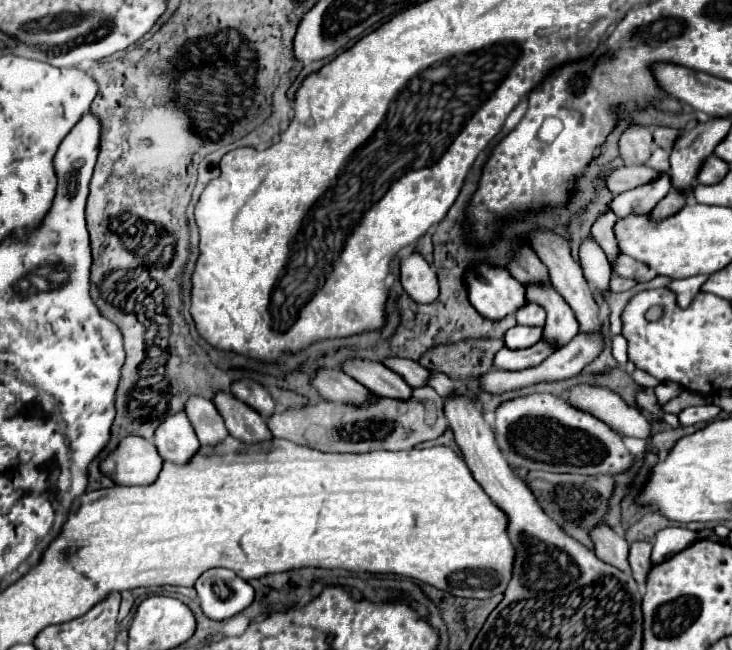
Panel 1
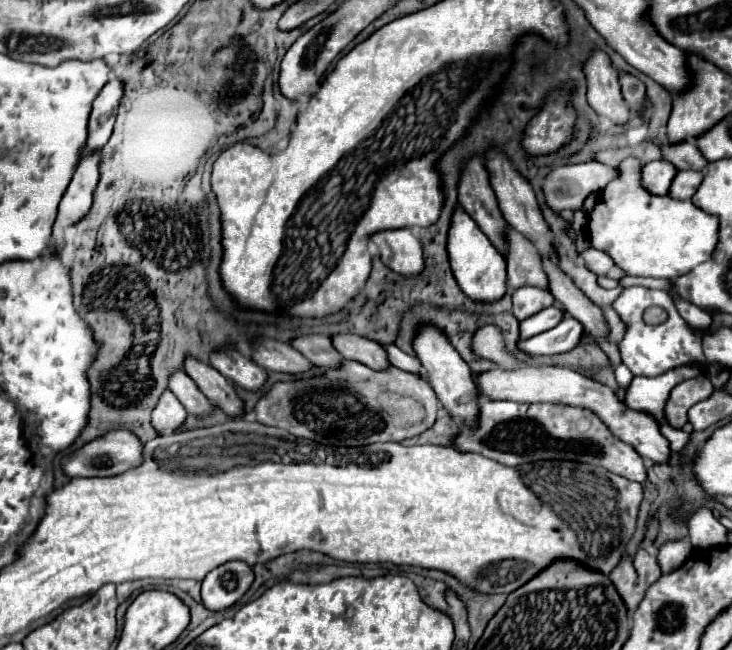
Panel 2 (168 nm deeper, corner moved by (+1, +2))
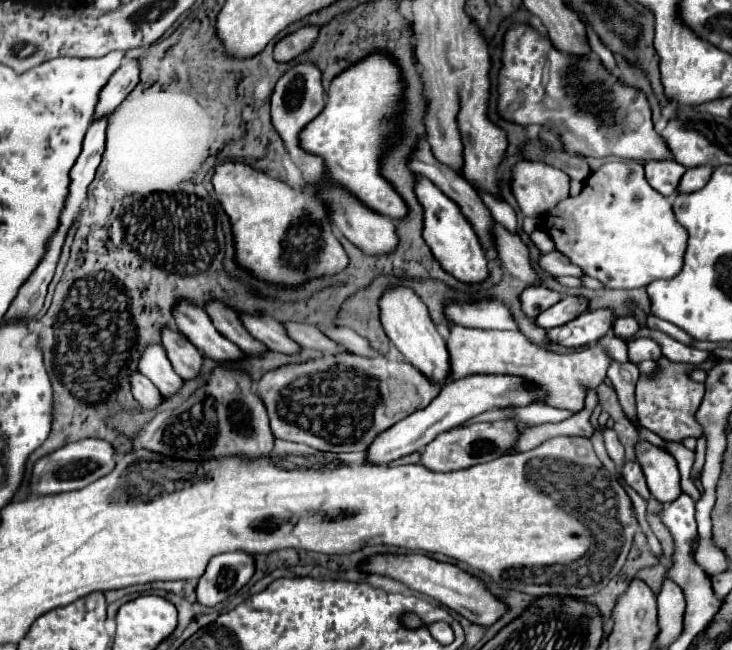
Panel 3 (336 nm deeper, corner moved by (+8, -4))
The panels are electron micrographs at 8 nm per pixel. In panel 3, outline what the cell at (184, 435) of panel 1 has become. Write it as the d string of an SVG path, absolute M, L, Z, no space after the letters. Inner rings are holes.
M133 370L129 374L129 380L131 380L131 392L143 408L157 408L159 406L163 396L147 376L143 376L139 370Z

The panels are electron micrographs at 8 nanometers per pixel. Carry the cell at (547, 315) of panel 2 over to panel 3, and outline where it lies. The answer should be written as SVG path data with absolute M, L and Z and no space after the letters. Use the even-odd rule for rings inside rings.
M567 296L563 298L561 302L557 302L555 306L547 308L545 312L541 312L537 316L537 324L551 330L555 326L563 326L567 322L571 322L573 318L577 318L579 314L583 314L589 306L589 300L587 298L581 298L581 296Z

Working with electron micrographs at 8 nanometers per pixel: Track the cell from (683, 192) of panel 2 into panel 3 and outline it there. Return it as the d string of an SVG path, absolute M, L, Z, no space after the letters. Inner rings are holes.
M697 166L697 168L691 168L683 174L683 180L679 182L679 190L677 192L695 192L695 190L701 190L709 178L713 174L713 168L711 166Z

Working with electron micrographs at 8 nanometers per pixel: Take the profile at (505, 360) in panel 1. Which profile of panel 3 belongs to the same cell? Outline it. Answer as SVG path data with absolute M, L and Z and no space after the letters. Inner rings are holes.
M611 308L587 310L567 324L551 328L549 338L557 344L579 348L579 346L591 344L591 342L599 340L601 336L605 336L607 332L611 332L613 320L615 320L615 314Z

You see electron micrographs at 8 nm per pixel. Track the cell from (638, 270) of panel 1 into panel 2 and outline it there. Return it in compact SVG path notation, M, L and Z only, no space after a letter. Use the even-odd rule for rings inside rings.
M590 248L582 252L582 260L584 260L584 266L598 276L608 276L614 280L622 280L626 276L626 272L620 266L616 266L616 262L602 250Z

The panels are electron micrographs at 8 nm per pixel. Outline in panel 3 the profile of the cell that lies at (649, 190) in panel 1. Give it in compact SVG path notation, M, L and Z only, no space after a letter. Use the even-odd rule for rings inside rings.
M651 160L645 164L647 182L663 196L671 196L677 192L679 180L685 174L685 166L671 160Z

